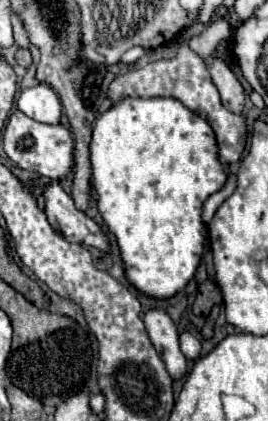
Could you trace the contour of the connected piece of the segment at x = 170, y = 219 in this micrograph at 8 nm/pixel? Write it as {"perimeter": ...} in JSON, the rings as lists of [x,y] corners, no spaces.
{"perimeter":[[[127,97],[127,99],[123,99],[121,105],[111,107],[109,111],[105,111],[95,121],[93,139],[91,139],[91,171],[93,171],[91,173],[91,185],[93,185],[95,195],[97,195],[97,209],[99,209],[101,217],[103,217],[105,227],[109,229],[109,233],[113,233],[115,239],[117,239],[119,253],[121,253],[121,259],[123,259],[125,277],[127,277],[129,285],[133,289],[137,289],[139,293],[143,293],[147,297],[153,297],[153,299],[171,299],[171,297],[175,297],[195,277],[199,261],[201,261],[203,251],[205,251],[205,237],[203,237],[205,229],[203,229],[203,219],[201,219],[203,203],[205,203],[205,199],[209,195],[219,191],[227,181],[223,165],[217,159],[217,143],[215,143],[215,135],[213,135],[213,129],[209,127],[209,123],[205,119],[197,117],[193,111],[189,111],[177,99],[165,99],[165,97],[163,99],[131,99],[131,97]]]}

